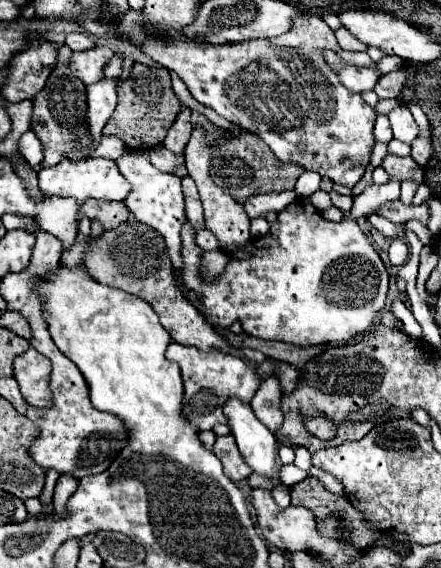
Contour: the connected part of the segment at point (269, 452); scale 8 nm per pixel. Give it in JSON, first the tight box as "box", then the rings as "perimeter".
{"box":[223,398,277,476],"perimeter":[[[229,398],[223,406],[223,414],[227,416],[227,426],[251,470],[263,476],[273,476],[277,466],[277,440],[273,432],[259,422],[251,404],[241,402],[239,398]]]}

